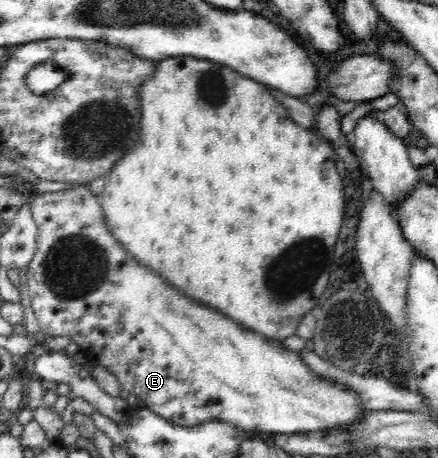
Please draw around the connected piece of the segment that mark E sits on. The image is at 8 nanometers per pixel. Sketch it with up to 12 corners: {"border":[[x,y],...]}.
{"border":[[88,183],[36,192],[40,330],[177,426],[332,430],[358,396],[186,297]]}

